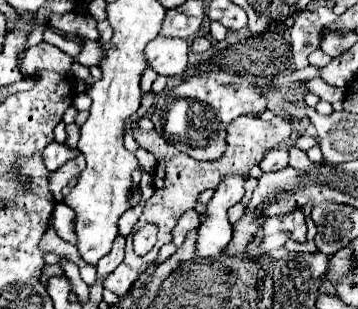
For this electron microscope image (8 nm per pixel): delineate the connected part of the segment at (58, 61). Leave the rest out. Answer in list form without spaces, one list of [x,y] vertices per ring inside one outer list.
[[[42,42],[26,50],[20,62],[20,72],[22,76],[32,76],[38,70],[56,70],[60,74],[68,74],[72,64],[74,64],[74,58],[70,58],[56,46]]]

